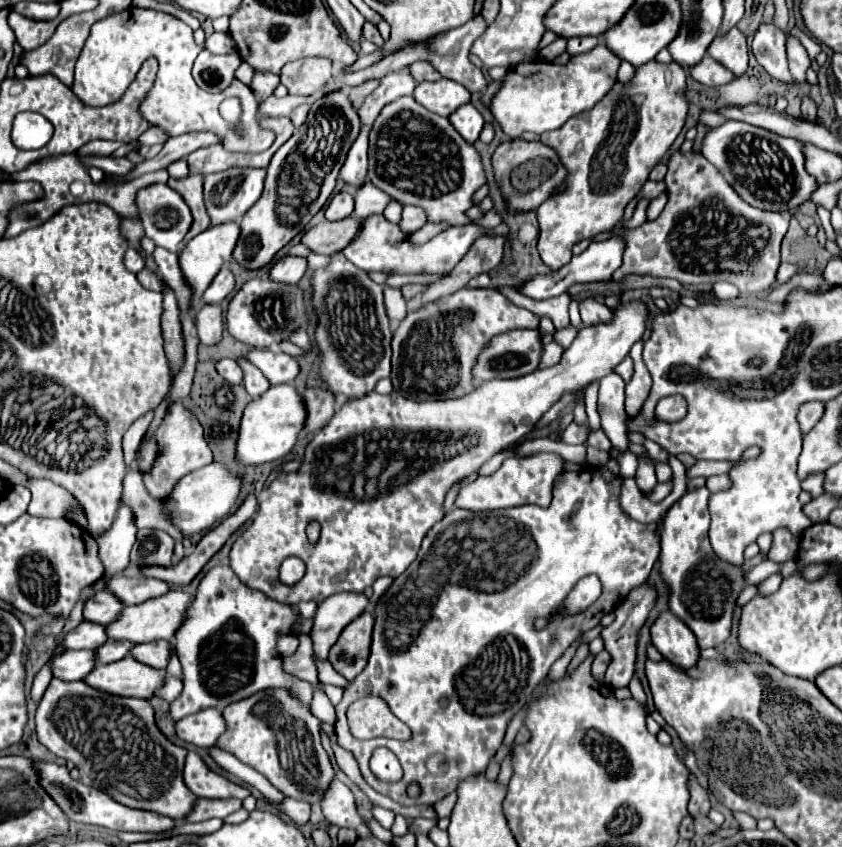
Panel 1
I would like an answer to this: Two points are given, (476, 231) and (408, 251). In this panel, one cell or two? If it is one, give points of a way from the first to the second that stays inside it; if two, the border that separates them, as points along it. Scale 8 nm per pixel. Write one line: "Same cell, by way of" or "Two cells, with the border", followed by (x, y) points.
Same cell, by way of (441, 253)

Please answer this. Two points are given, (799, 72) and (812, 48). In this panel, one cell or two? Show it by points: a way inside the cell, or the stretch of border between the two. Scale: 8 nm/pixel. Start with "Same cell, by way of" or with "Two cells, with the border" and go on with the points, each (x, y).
Two cells, with the border (791, 34), (795, 39), (798, 39), (802, 43), (802, 46), (804, 46), (805, 51), (807, 52), (809, 58), (812, 61)

